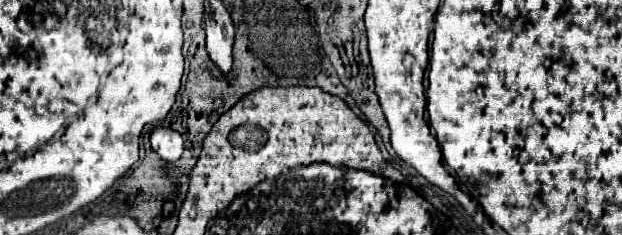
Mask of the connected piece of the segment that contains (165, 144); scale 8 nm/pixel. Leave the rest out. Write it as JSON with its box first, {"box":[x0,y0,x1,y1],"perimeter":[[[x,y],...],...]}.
{"box":[150,128,184,162],"perimeter":[[[156,128],[152,134],[150,134],[150,142],[152,142],[152,148],[166,160],[166,162],[176,162],[182,152],[184,152],[184,140],[182,136],[172,130],[172,128]]]}

